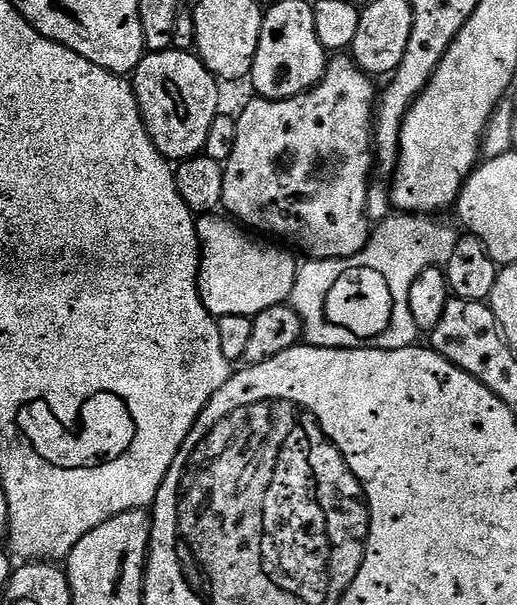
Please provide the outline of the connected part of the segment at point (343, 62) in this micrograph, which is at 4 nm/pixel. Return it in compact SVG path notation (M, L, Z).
M336 57L324 68L324 76L320 82L302 95L289 99L262 99L252 97L244 107L244 112L236 119L238 137L234 141L234 153L230 153L228 162L224 164L224 180L222 181L222 207L233 220L239 221L245 228L253 232L265 231L268 235L277 235L285 239L297 252L305 251L309 260L313 259L345 259L354 257L368 243L370 223L368 227L368 174L374 171L374 108L378 103L377 88L372 88L373 80L350 57Z

